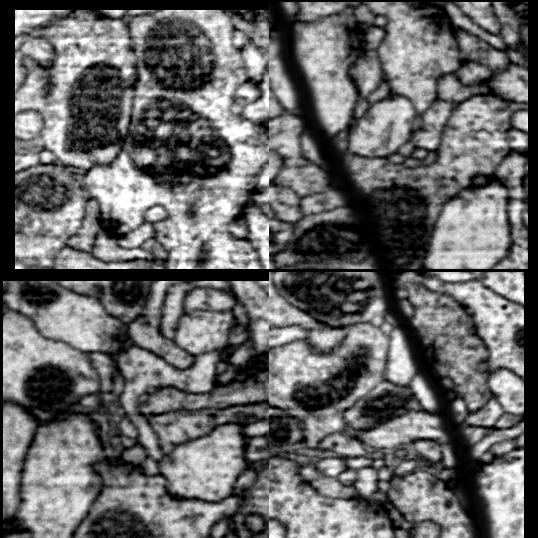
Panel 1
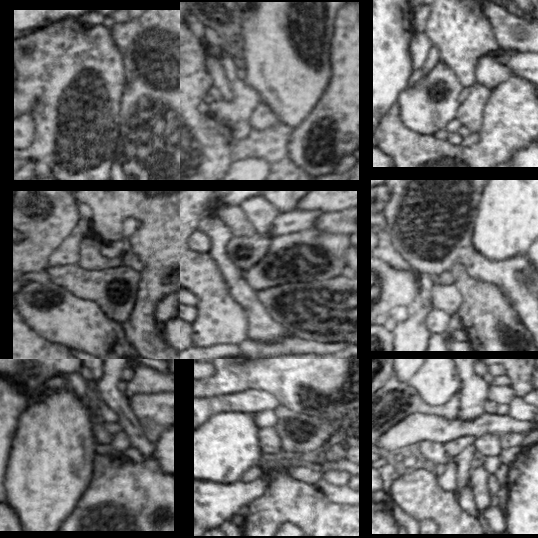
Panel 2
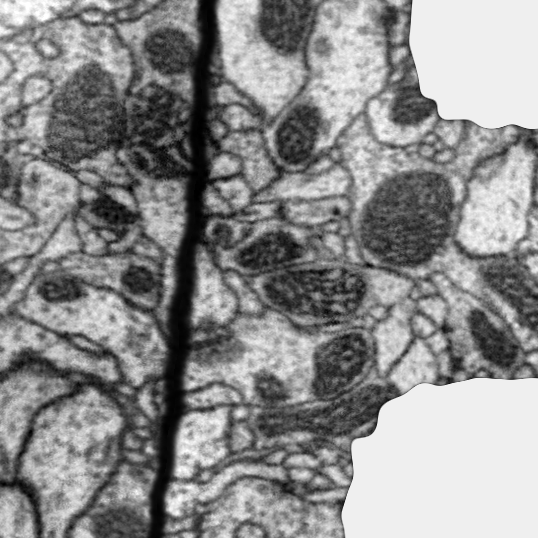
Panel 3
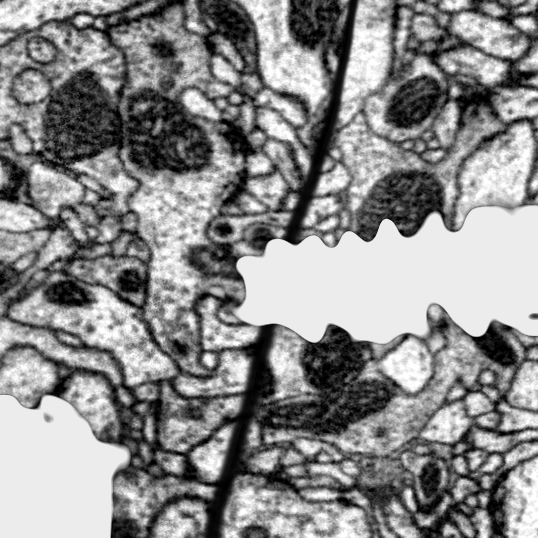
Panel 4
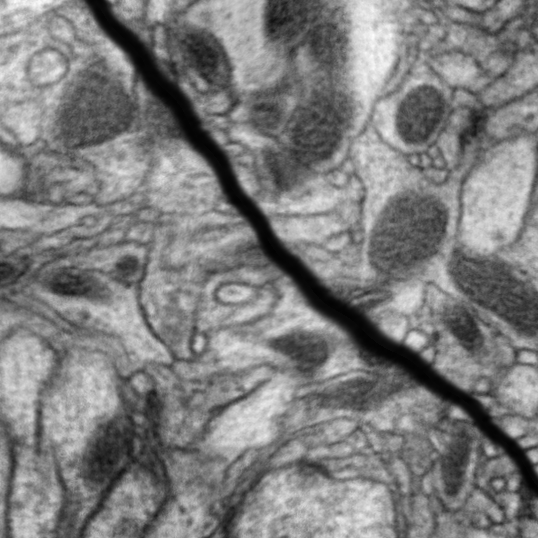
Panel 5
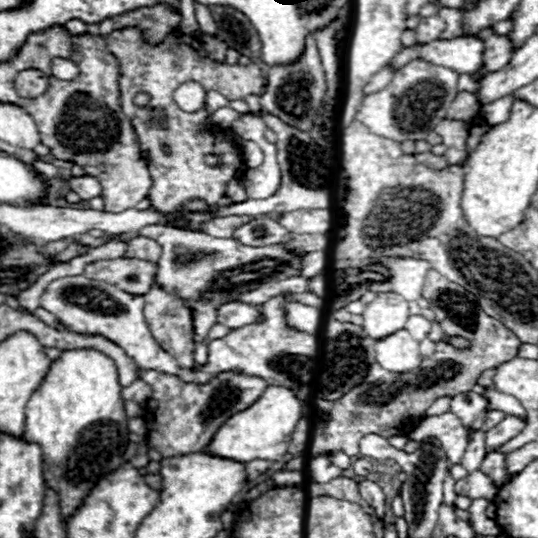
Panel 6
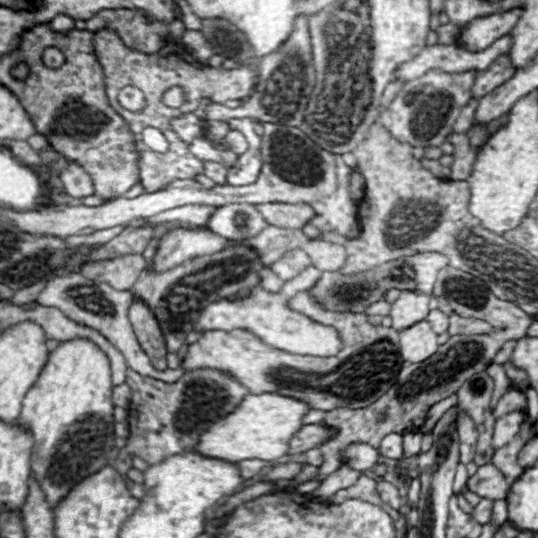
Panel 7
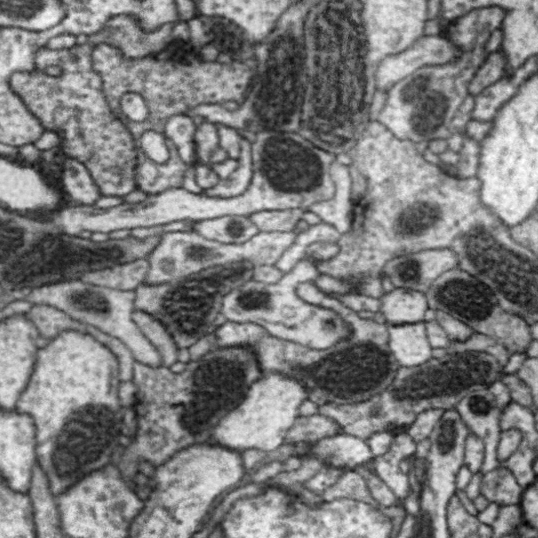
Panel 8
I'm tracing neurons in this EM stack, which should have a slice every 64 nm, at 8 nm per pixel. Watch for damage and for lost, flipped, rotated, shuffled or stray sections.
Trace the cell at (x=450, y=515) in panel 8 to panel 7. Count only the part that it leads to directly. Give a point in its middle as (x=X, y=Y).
(x=459, y=525)

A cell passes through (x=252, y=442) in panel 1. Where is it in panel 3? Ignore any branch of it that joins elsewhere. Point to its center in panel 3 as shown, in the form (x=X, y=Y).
(x=240, y=439)

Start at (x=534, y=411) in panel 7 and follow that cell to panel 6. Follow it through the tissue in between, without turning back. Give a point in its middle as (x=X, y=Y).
(x=504, y=403)

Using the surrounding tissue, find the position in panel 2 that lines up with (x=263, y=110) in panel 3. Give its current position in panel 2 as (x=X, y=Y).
(x=287, y=111)

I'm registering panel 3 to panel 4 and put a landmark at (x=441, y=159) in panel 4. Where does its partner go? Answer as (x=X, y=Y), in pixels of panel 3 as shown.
(x=448, y=162)

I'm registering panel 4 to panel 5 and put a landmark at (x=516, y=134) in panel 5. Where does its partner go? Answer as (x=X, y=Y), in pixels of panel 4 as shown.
(x=518, y=117)

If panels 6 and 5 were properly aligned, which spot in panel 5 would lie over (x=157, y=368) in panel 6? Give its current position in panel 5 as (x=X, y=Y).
(x=155, y=358)

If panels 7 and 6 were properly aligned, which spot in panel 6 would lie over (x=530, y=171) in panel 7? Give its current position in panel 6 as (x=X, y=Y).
(x=529, y=161)

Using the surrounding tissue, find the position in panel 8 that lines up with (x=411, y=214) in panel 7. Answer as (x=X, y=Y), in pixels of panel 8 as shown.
(x=416, y=211)

